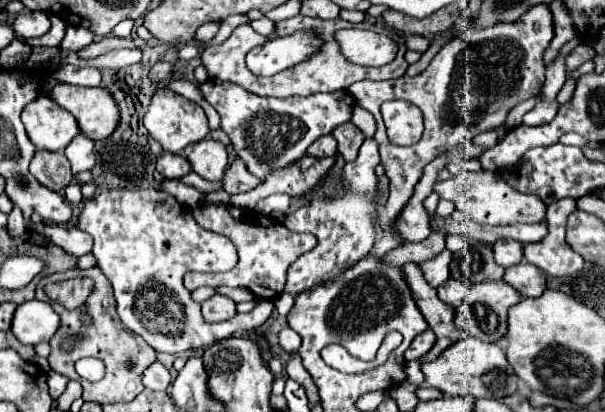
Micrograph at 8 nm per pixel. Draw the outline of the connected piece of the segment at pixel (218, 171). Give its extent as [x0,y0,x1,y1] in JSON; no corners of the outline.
[183,138,229,182]

